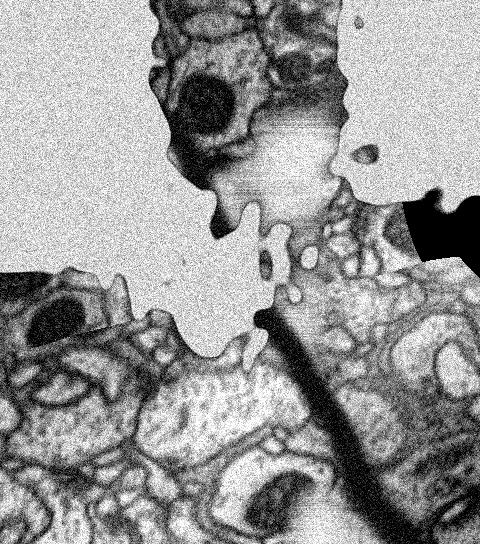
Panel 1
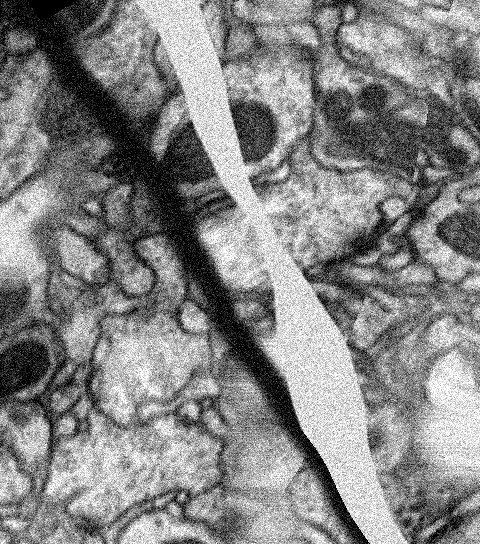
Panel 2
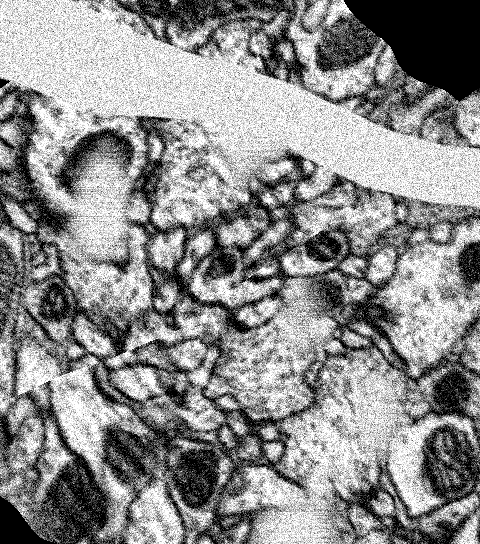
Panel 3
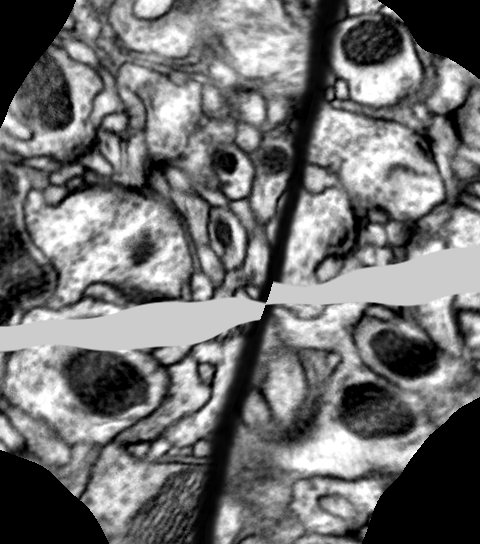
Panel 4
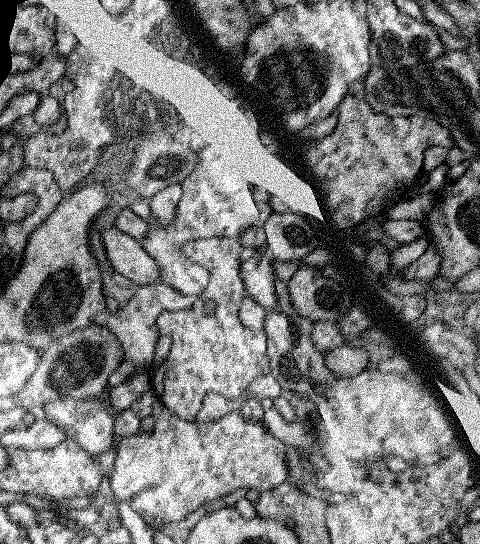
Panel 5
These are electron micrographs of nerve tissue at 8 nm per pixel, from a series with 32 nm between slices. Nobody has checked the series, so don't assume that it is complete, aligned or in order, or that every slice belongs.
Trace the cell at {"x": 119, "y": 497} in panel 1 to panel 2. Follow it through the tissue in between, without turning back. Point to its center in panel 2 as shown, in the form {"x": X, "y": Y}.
{"x": 61, "y": 538}

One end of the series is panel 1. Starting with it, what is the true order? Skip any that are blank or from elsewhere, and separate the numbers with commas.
1, 4, 5, 2, 3

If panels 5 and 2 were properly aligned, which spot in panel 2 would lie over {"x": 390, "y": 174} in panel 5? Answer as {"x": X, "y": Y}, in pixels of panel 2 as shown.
{"x": 346, "y": 224}

